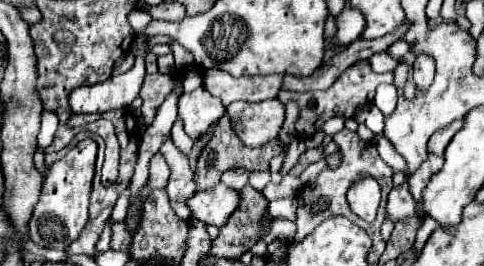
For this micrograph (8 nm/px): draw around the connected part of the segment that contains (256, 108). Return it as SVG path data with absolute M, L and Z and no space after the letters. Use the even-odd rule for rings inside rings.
M277 98L257 104L233 102L227 106L227 114L231 118L235 134L243 144L263 146L269 140L277 138L283 126L285 108Z

